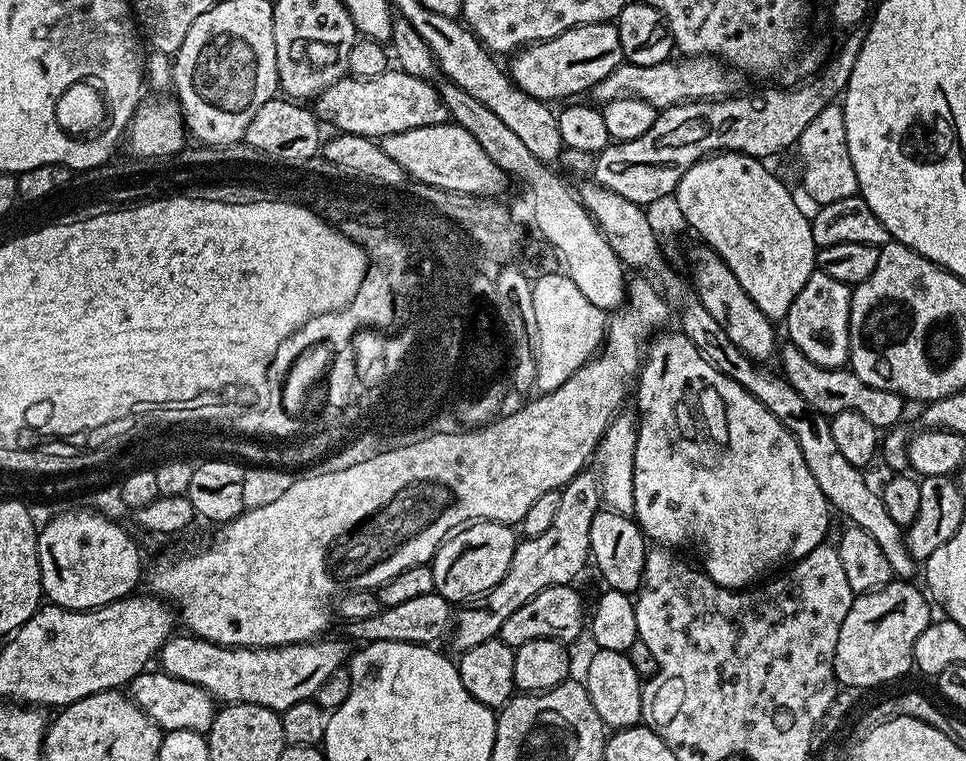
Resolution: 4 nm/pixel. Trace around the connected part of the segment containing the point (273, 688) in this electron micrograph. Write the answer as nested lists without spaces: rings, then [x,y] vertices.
[[[173,634],[168,637],[158,653],[159,667],[168,675],[198,685],[210,693],[213,700],[224,704],[257,704],[270,710],[283,713],[288,707],[303,700],[311,700],[316,695],[318,686],[330,678],[339,668],[347,665],[353,651],[353,645],[347,639],[324,640],[317,638],[302,644],[281,644],[274,648],[223,648],[211,640],[191,634]]]

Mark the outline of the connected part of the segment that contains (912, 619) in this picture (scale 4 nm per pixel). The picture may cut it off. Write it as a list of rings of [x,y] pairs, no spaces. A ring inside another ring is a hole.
[[[893,578],[888,584],[869,592],[861,592],[855,597],[842,622],[842,630],[838,634],[838,646],[834,654],[834,674],[837,685],[848,688],[876,688],[879,684],[888,684],[908,671],[913,671],[914,642],[918,642],[918,634],[926,630],[926,626],[934,619],[933,605],[923,591],[915,588],[916,584],[907,580]]]

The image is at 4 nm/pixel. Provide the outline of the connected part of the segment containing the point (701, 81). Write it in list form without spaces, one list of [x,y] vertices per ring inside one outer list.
[[[690,56],[680,58],[677,64],[672,63],[638,66],[625,62],[606,78],[602,78],[602,82],[592,87],[590,96],[600,100],[596,102],[601,105],[609,104],[611,100],[617,100],[623,96],[636,96],[657,110],[663,110],[675,104],[686,104],[689,100],[728,98],[737,91],[737,73],[725,67],[715,56]]]

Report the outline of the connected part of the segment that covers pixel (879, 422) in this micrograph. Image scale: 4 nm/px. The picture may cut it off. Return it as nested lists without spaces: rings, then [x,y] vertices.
[[[788,346],[784,352],[782,376],[788,380],[790,386],[798,394],[804,395],[809,400],[812,407],[829,418],[837,416],[839,412],[845,412],[847,409],[854,409],[876,429],[885,430],[884,428],[890,427],[891,424],[898,423],[900,415],[904,412],[904,399],[896,392],[870,387],[862,382],[850,368],[820,368],[816,364],[811,364],[795,346]]]

